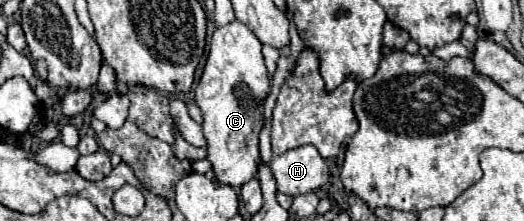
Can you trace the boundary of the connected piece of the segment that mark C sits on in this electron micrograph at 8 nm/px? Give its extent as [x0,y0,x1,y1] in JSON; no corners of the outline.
[196,21,270,187]

